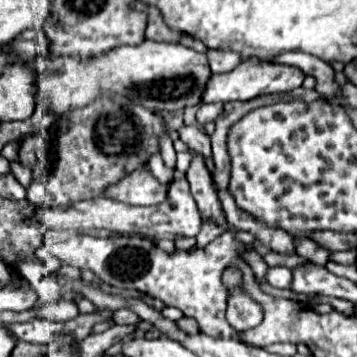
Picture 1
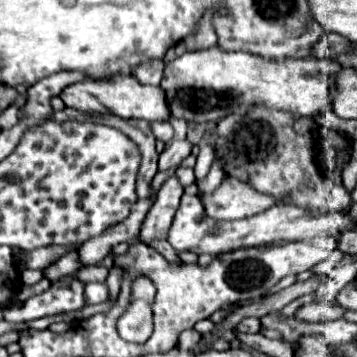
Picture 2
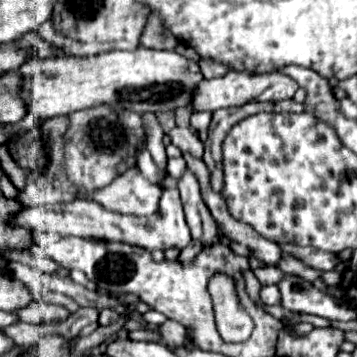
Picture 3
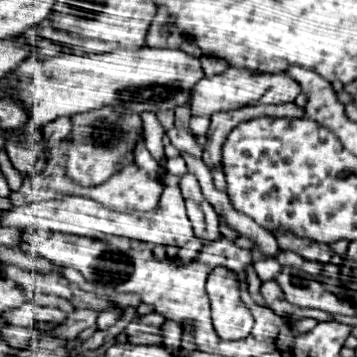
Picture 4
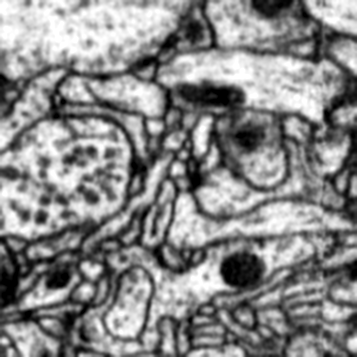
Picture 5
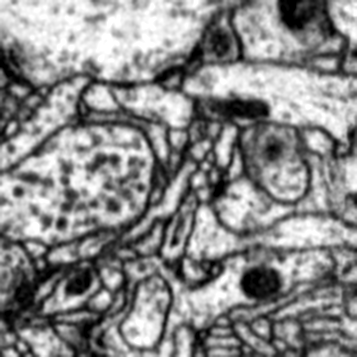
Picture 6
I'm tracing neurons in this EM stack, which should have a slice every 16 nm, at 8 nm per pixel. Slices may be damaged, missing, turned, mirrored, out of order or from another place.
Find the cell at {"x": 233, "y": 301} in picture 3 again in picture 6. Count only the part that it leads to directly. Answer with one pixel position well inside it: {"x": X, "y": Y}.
{"x": 143, "y": 326}

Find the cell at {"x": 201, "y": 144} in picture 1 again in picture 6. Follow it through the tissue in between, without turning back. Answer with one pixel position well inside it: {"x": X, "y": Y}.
{"x": 198, "y": 151}

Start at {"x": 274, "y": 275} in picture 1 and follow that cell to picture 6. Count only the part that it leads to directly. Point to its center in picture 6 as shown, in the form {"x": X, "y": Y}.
{"x": 103, "y": 300}

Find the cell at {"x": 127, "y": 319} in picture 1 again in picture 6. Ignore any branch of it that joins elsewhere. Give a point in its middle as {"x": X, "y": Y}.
{"x": 262, "y": 326}

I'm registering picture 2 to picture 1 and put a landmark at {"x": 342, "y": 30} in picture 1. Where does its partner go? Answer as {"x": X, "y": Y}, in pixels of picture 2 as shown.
{"x": 12, "y": 52}

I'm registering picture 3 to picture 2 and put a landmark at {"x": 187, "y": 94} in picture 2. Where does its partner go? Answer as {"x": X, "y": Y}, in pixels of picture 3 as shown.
{"x": 174, "y": 88}

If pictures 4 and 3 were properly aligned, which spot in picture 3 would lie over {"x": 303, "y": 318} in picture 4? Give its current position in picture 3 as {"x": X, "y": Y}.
{"x": 300, "y": 322}

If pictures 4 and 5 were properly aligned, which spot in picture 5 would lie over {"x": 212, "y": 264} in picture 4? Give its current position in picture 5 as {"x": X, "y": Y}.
{"x": 146, "y": 266}

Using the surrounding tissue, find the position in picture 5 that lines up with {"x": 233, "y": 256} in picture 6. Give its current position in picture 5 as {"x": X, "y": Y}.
{"x": 213, "y": 244}

